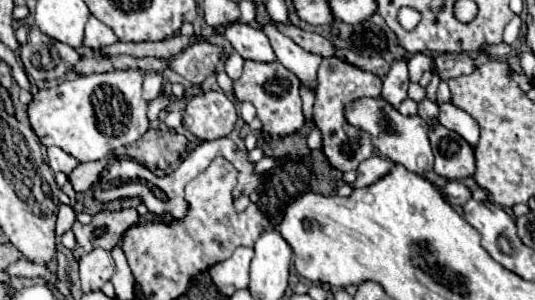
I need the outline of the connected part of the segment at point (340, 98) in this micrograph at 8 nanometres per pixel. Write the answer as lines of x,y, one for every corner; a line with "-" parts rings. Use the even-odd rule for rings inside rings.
327,57
323,59
317,75
317,89
315,89
315,109
313,109
313,121
317,129
323,135
323,153
329,159
331,167
339,169
341,173
355,171
357,165
365,159
369,159
375,151
375,145
369,137
369,133
349,125
345,121
345,109
347,103
353,103
361,97
379,97
381,95
381,79
369,71
357,69
355,65
349,65
347,61
341,61
339,57

